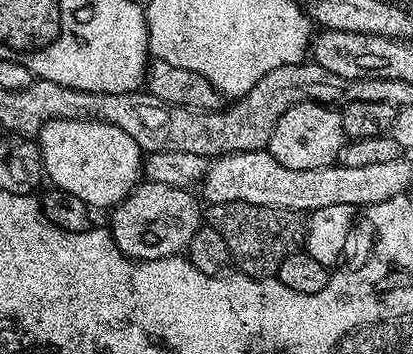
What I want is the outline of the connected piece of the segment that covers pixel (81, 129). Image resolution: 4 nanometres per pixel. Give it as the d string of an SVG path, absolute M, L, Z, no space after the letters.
M53 119L38 130L42 170L55 188L80 197L92 209L113 209L144 179L144 152L124 129L99 119Z

